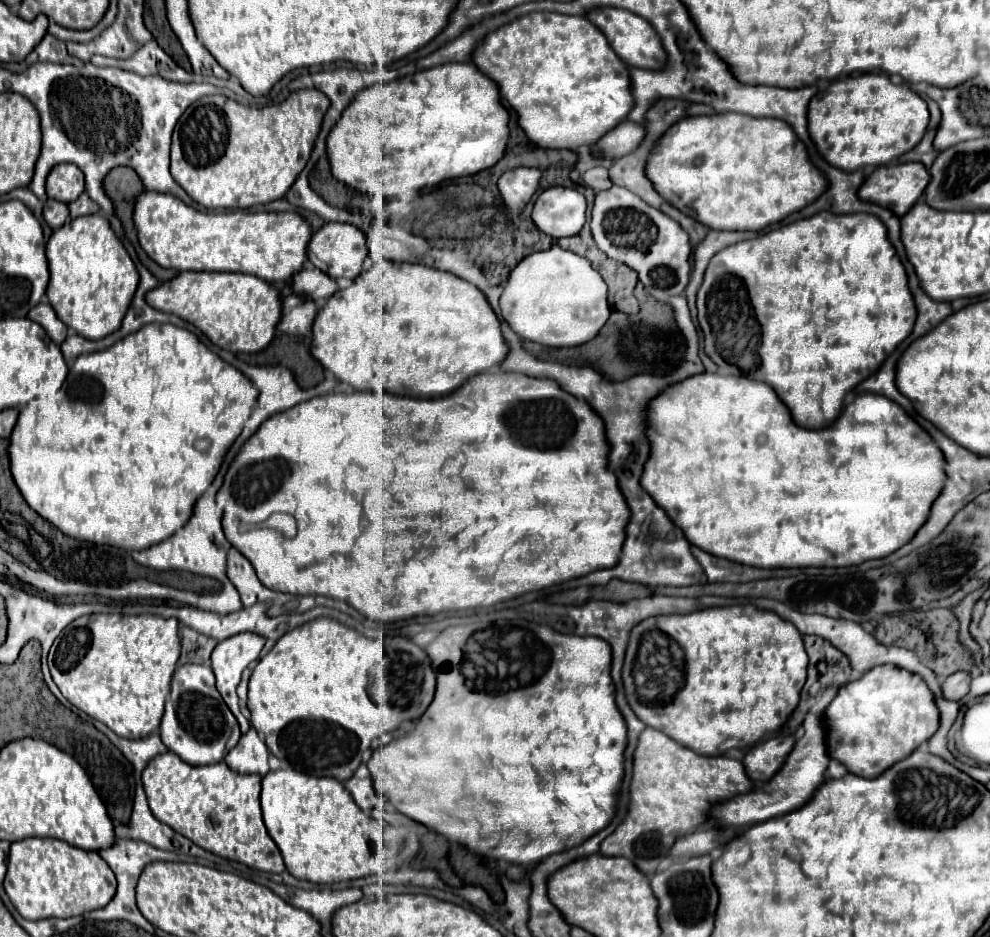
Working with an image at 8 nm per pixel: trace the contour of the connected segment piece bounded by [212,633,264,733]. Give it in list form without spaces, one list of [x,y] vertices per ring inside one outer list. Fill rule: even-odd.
[[[238,633],[220,641],[212,651],[212,669],[216,675],[216,689],[220,691],[224,703],[230,707],[234,717],[238,719],[242,733],[250,729],[250,723],[238,709],[236,687],[240,683],[242,671],[248,667],[248,663],[258,659],[262,647],[264,647],[264,639],[260,635]]]

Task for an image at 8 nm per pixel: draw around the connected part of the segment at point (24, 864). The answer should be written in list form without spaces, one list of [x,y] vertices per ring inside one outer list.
[[[28,837],[10,843],[4,891],[16,911],[34,921],[48,917],[76,917],[110,903],[116,891],[116,877],[96,851],[76,849],[58,839]]]

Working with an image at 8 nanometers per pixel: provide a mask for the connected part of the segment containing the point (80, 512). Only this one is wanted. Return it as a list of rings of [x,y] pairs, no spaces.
[[[170,323],[144,325],[140,331],[126,335],[124,339],[114,343],[110,349],[80,355],[70,367],[64,387],[56,393],[56,397],[38,397],[20,411],[18,423],[14,425],[14,431],[10,435],[10,447],[8,447],[10,471],[14,477],[14,483],[18,485],[26,503],[40,517],[50,521],[54,527],[58,527],[68,537],[78,537],[78,539],[102,543],[102,545],[114,545],[120,549],[152,547],[154,543],[160,543],[162,539],[174,535],[174,531],[178,531],[178,527],[182,527],[182,523],[186,523],[186,519],[192,515],[192,507],[196,499],[208,489],[208,485],[212,483],[214,475],[218,473],[222,465],[222,459],[228,447],[242,433],[242,427],[254,407],[256,395],[258,391],[254,391],[254,385],[250,383],[250,379],[238,373],[232,365],[224,363],[202,341],[198,341],[194,333],[180,329],[176,325],[170,325]]]

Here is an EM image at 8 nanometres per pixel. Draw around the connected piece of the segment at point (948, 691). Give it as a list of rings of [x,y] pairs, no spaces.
[[[958,671],[958,673],[952,673],[950,677],[946,677],[946,681],[942,683],[944,699],[960,701],[968,693],[968,681],[970,681],[970,675],[966,671]]]

